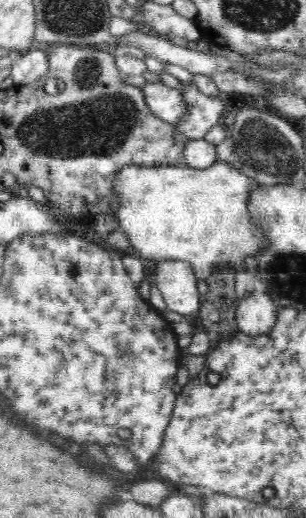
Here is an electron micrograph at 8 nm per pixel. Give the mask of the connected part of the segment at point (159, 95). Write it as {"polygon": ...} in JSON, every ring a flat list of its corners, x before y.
{"polygon":[[161,82,147,83,142,89,151,113,177,127,187,112,183,95]]}

